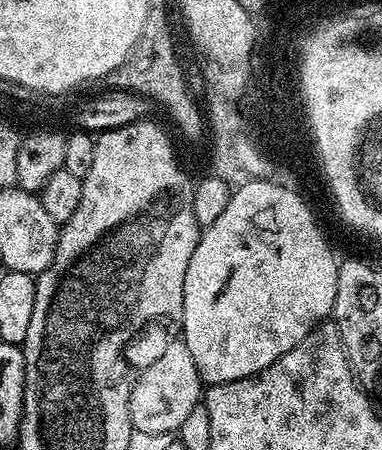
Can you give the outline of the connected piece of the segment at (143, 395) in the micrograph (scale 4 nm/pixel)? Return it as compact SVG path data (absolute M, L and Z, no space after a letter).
M182 341L172 343L144 372L140 375L140 380L132 383L132 401L130 404L130 414L132 426L142 433L176 433L190 411L201 402L202 380L198 369L194 365L194 357L190 357L190 349Z

